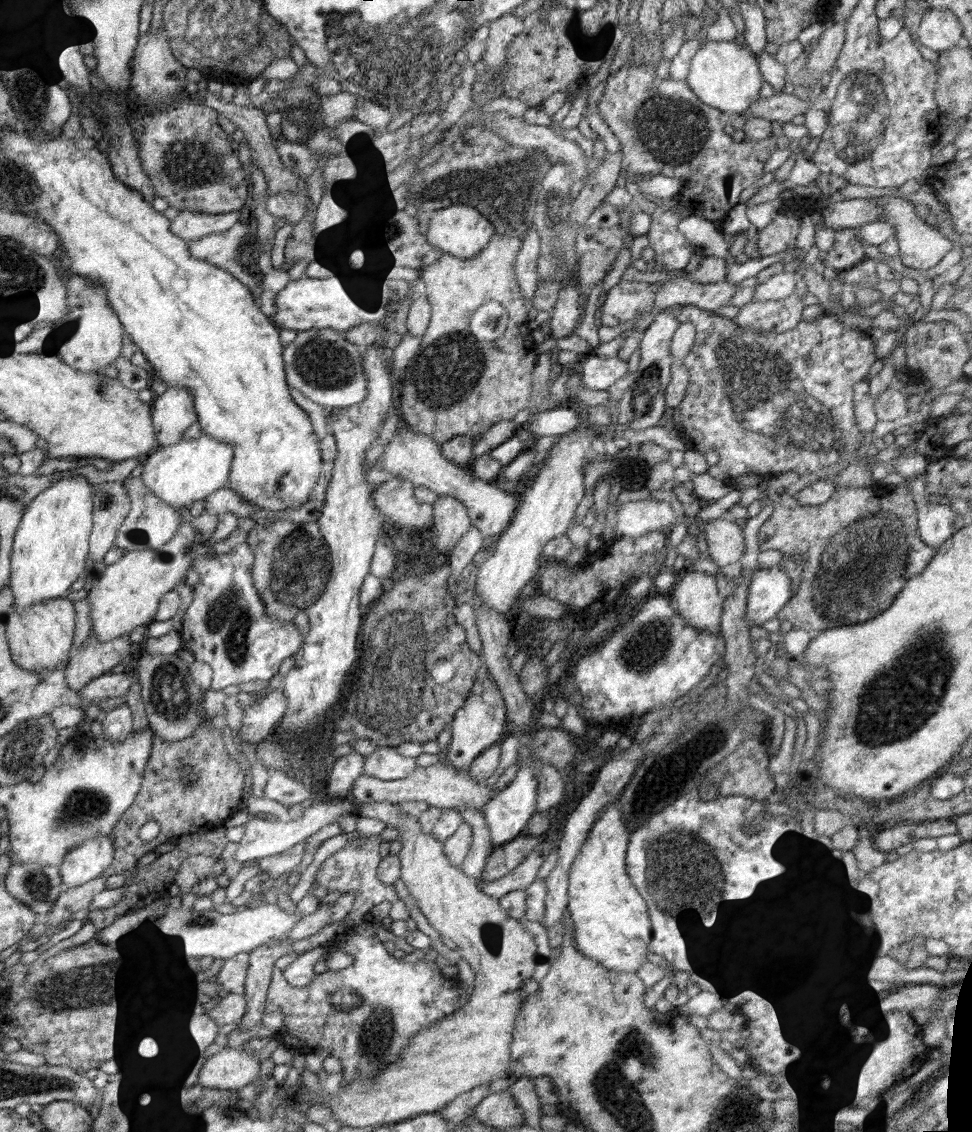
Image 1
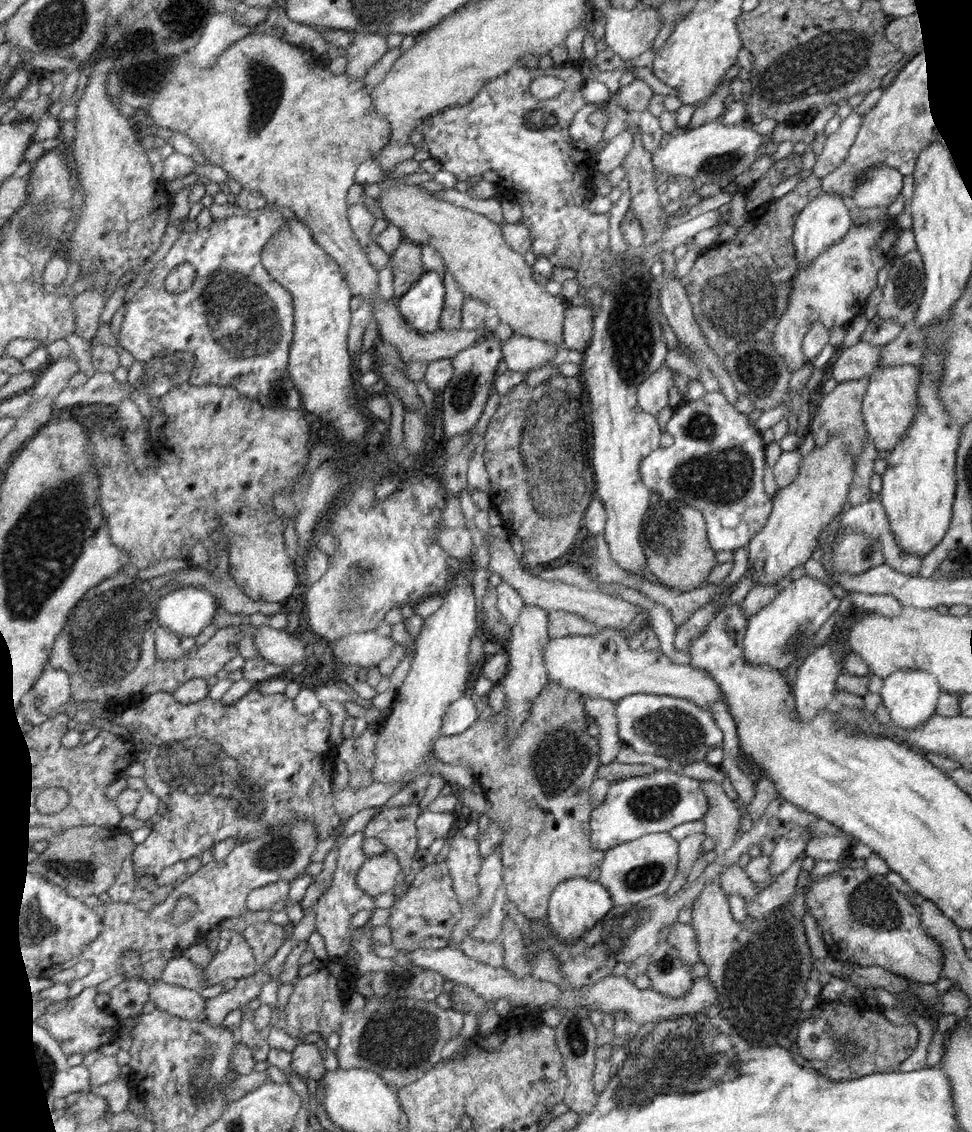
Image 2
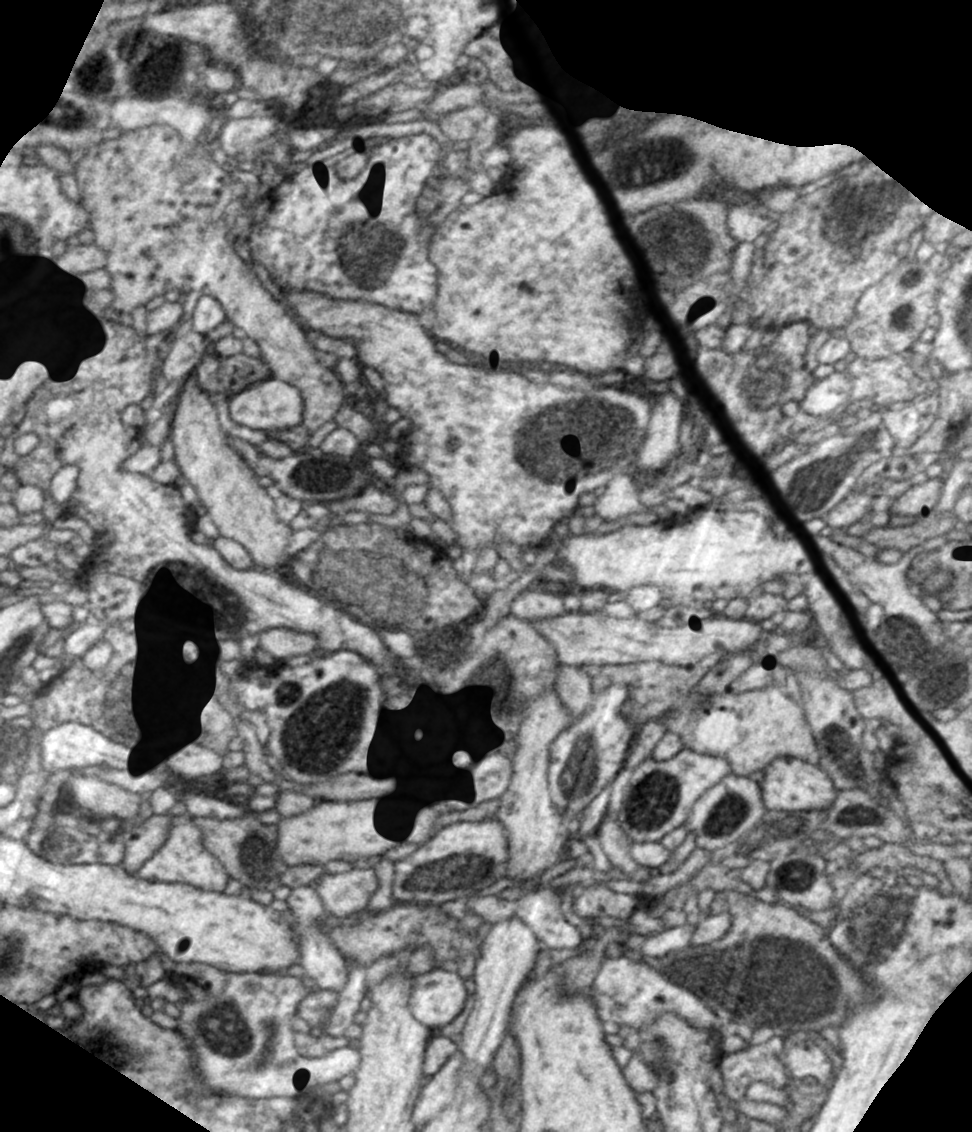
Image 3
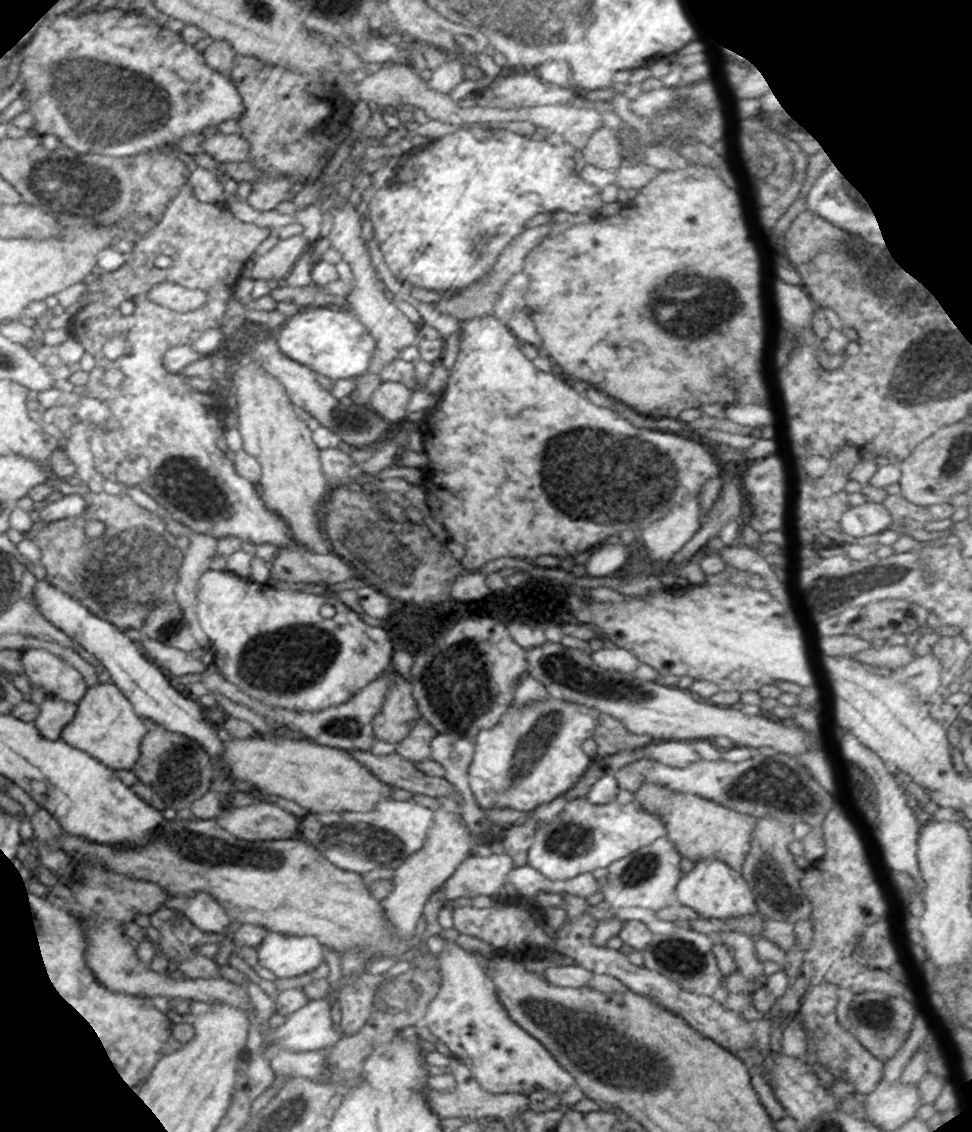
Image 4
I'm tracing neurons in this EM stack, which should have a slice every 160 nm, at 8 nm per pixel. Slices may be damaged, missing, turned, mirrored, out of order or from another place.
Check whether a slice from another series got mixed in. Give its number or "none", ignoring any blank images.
none

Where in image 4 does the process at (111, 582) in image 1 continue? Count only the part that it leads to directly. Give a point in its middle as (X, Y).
(319, 778)

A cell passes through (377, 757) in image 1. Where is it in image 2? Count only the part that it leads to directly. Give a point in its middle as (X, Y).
(522, 354)

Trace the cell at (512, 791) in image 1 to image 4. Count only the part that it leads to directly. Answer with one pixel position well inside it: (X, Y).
(330, 340)

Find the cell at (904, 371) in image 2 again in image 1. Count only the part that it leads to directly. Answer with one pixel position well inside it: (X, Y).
(41, 638)

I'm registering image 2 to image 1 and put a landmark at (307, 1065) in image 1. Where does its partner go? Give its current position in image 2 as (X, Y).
(565, 42)

